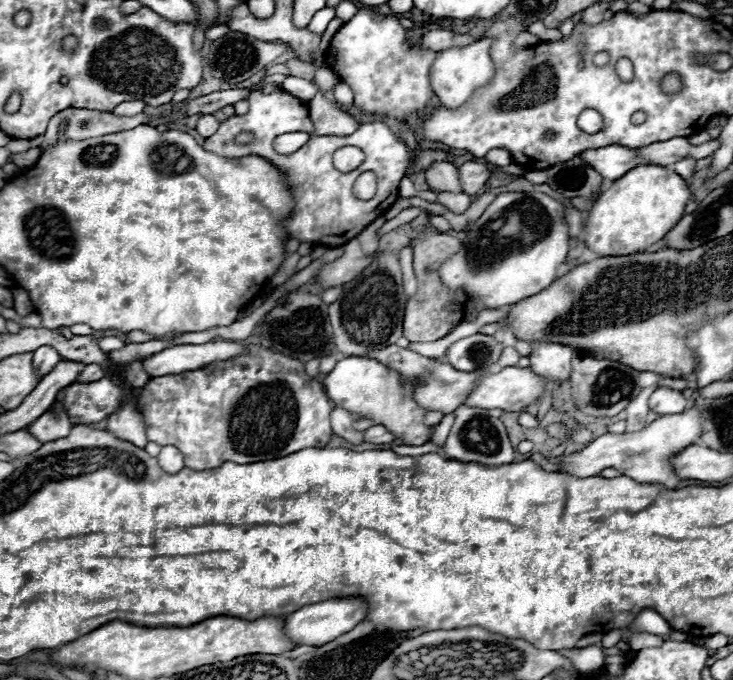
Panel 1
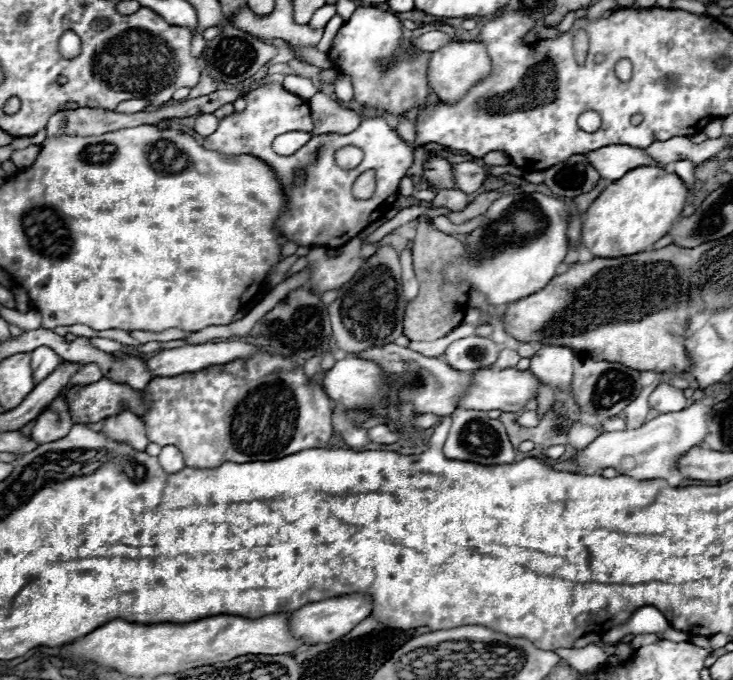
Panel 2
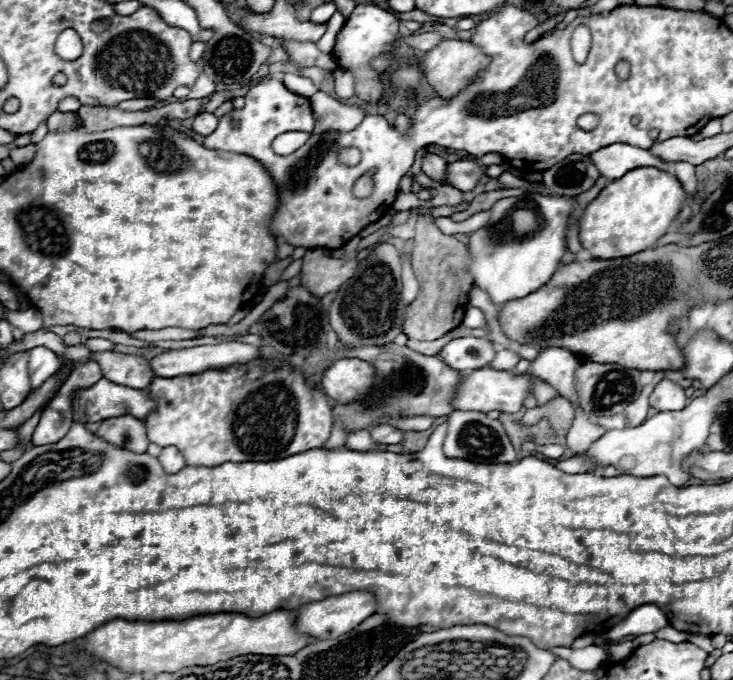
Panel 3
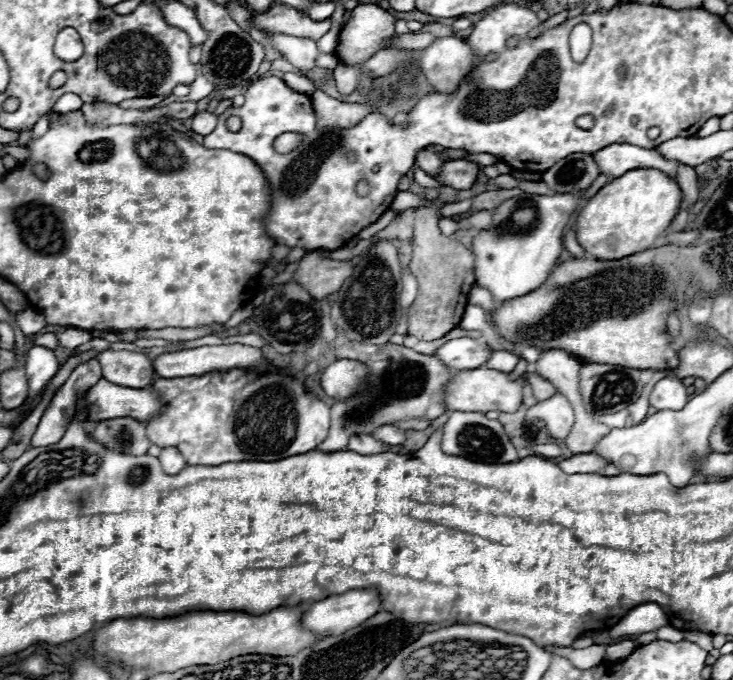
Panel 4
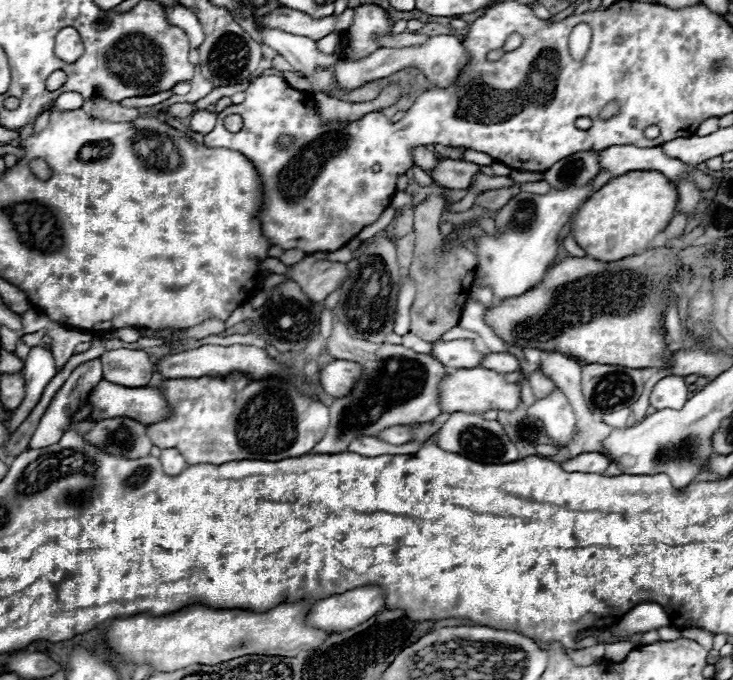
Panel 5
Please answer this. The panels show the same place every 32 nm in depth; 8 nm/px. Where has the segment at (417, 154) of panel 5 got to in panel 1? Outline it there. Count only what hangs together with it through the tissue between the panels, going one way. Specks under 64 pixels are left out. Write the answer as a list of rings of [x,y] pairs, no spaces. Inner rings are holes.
[[[436,162],[426,170],[426,184],[434,192],[462,192],[458,168],[450,162]]]

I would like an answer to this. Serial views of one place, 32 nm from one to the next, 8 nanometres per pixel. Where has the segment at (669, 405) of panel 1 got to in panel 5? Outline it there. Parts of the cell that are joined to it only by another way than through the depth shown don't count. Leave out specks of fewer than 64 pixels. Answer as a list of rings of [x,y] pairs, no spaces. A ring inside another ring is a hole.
[[[682,376],[662,378],[650,394],[650,404],[656,410],[664,410],[664,408],[680,410],[680,406],[684,406],[686,400],[688,400],[688,388],[686,388]]]

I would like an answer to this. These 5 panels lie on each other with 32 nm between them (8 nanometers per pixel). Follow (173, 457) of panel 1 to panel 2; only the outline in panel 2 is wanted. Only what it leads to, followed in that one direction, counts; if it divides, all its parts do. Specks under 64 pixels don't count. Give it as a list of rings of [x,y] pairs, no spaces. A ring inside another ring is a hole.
[[[164,446],[160,456],[158,456],[158,462],[168,474],[176,474],[186,466],[184,458],[182,458],[182,454],[180,454],[180,450],[176,446]]]

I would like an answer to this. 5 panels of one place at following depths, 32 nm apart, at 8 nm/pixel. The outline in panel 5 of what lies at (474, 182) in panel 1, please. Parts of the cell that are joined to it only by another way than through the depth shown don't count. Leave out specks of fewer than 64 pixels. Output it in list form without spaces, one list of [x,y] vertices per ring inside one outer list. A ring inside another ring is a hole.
[[[440,160],[436,170],[428,172],[428,174],[440,186],[444,186],[444,188],[466,190],[478,170],[480,170],[480,166],[472,164],[472,162],[464,162],[464,160]]]

